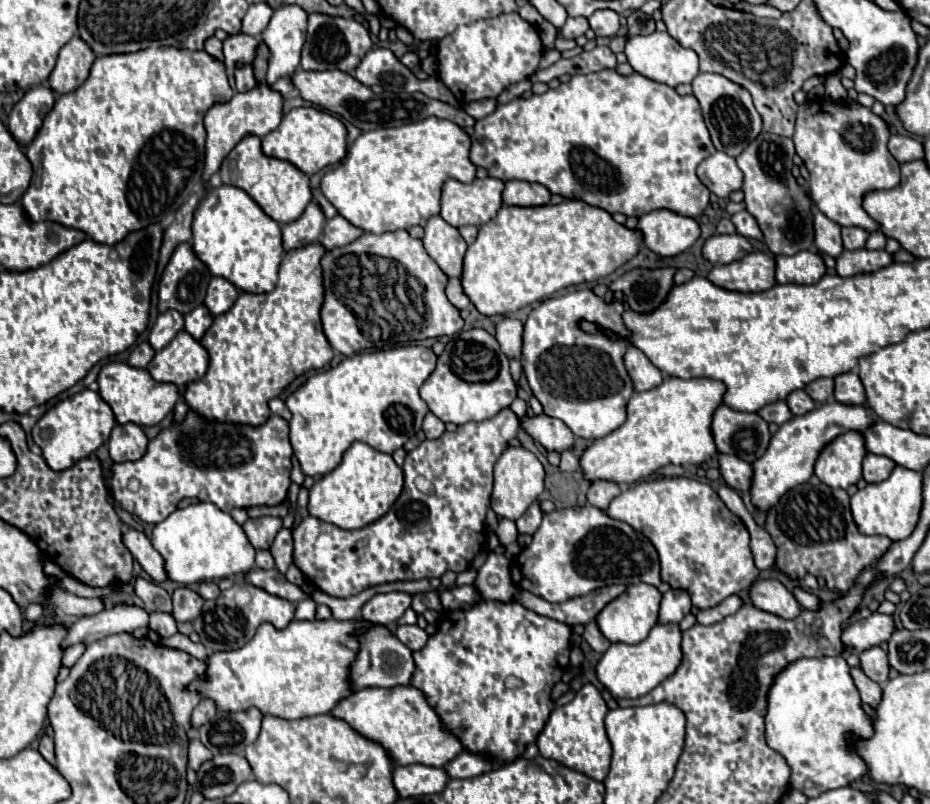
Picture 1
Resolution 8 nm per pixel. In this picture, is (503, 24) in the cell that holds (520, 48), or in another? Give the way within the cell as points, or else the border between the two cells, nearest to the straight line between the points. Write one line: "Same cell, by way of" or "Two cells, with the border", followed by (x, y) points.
Same cell, by way of (510, 40)

